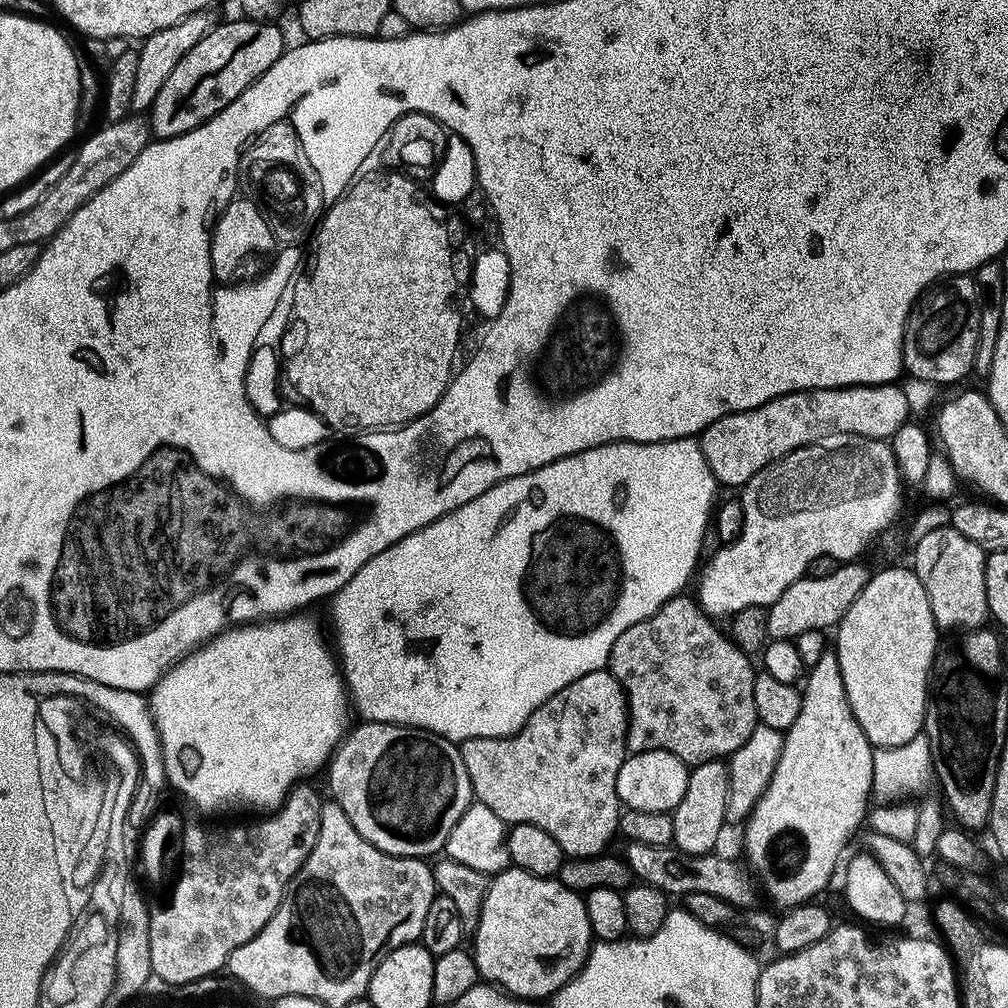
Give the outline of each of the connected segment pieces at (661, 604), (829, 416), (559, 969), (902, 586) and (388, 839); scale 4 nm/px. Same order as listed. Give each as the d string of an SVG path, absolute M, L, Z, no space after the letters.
M684 586L669 589L643 616L620 632L608 647L606 667L628 688L631 728L628 739L633 749L665 748L692 770L708 770L711 764L731 761L738 750L754 737L758 721L750 698L754 660L734 642L730 630L718 624L703 604Z
M895 379L849 381L842 384L807 384L804 387L780 392L776 396L750 405L749 408L739 408L736 412L727 412L724 416L714 418L696 429L690 443L711 483L713 480L724 488L732 488L735 484L736 487L743 485L745 478L754 470L758 470L758 466L770 462L770 458L778 458L778 454L786 454L786 450L794 450L794 446L819 441L827 437L824 436L827 432L855 430L888 434L905 415L902 390Z
M519 870L509 871L493 883L480 931L478 956L483 967L504 984L520 990L563 989L590 962L594 937L585 897L560 883L564 882Z
M881 567L877 571L872 585L855 600L850 610L846 610L831 633L830 656L840 679L846 710L869 745L877 748L893 748L898 742L906 742L906 738L921 727L924 703L928 701L928 681L932 679L938 651L938 637L928 613L928 603L922 594L922 586L918 586L911 567L893 567Z
M387 722L365 723L356 739L344 749L335 769L336 784L340 787L338 799L350 812L354 826L378 850L391 856L405 856L411 860L424 860L435 852L443 853L448 847L450 834L466 818L466 814L477 803L474 782L466 762L462 762L460 744L447 740L436 732L425 732L410 724Z

